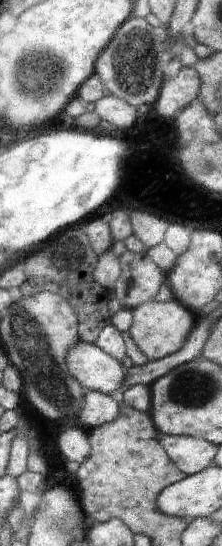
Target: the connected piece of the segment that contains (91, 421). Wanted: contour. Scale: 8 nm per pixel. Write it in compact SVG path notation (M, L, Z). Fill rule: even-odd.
M86 390L80 412L82 425L91 430L100 424L114 422L120 412L119 404L119 398L115 395Z

